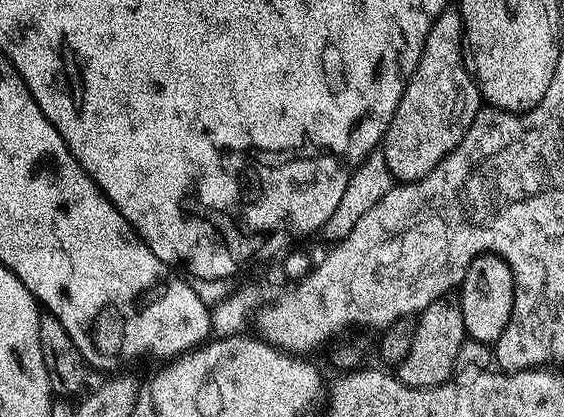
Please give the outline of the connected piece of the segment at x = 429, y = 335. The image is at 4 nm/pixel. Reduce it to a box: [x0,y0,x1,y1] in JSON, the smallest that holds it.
[396,297,468,387]

